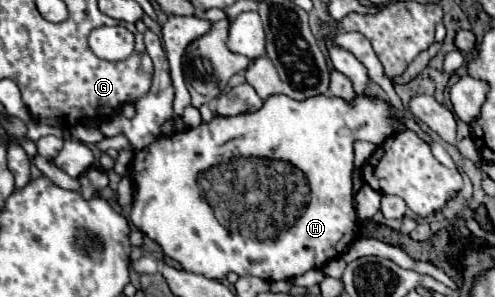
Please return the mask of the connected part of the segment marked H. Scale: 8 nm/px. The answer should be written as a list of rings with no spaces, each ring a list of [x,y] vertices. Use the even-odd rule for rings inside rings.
[[[271,96],[265,100],[263,108],[249,114],[239,116],[215,116],[209,124],[201,124],[197,128],[181,130],[169,136],[159,136],[153,144],[147,148],[135,152],[131,162],[131,178],[135,182],[135,196],[131,206],[131,222],[151,240],[155,240],[167,256],[177,260],[183,270],[197,272],[205,278],[223,280],[229,272],[235,272],[239,276],[259,276],[263,280],[291,280],[295,276],[305,274],[311,268],[321,268],[327,260],[339,256],[347,250],[347,246],[357,236],[357,214],[353,208],[353,142],[355,140],[369,140],[373,144],[381,144],[389,134],[395,132],[399,122],[395,122],[389,114],[389,106],[379,98],[361,96],[355,98],[353,104],[345,104],[345,100],[337,100],[335,96],[313,96],[309,100],[297,102],[289,96]],[[291,178],[291,190],[269,190],[275,186],[289,186]]]

